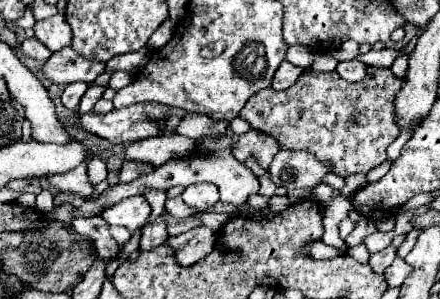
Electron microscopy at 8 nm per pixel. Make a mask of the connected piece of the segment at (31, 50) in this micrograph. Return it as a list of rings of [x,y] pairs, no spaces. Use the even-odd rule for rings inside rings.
[[[25,38],[25,40],[21,42],[21,52],[23,52],[27,58],[39,58],[41,62],[51,56],[51,50],[45,48],[37,38]]]

